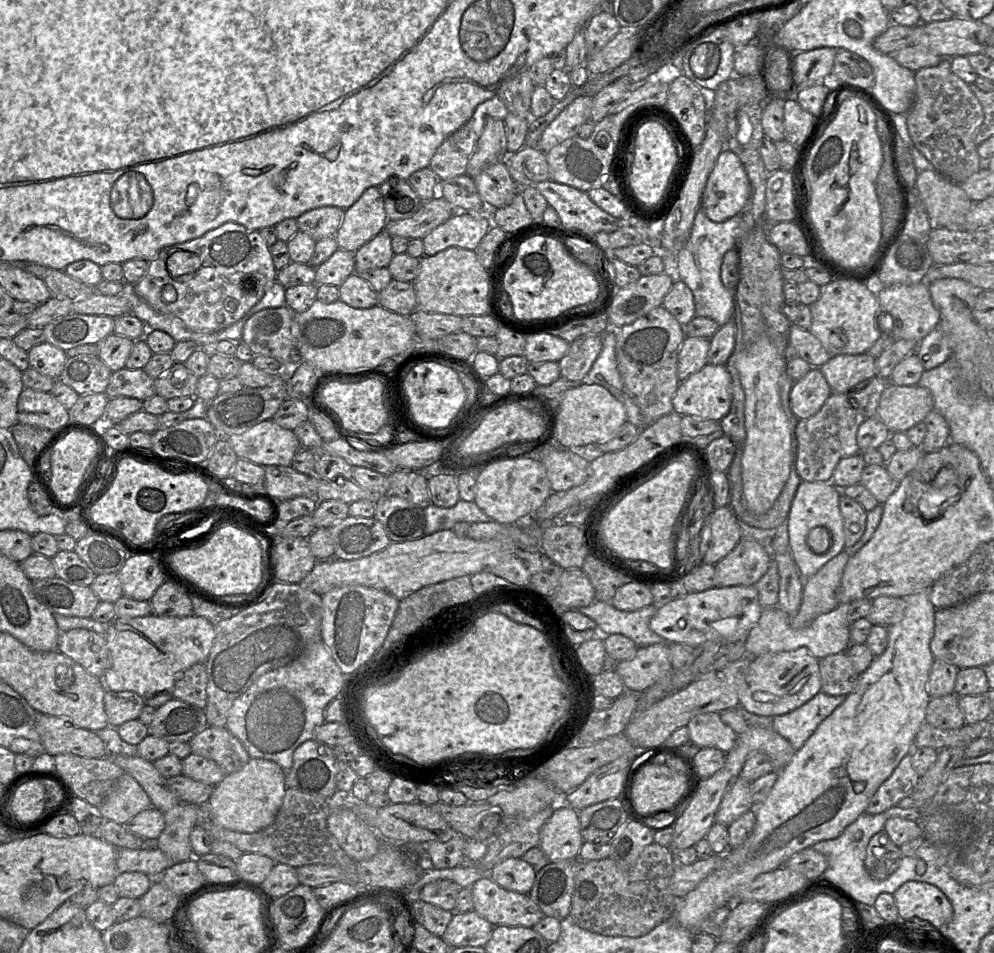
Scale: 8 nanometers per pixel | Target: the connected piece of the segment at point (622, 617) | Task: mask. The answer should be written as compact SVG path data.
M595 601L590 606L570 611L578 611L592 619L598 625L601 636L621 634L631 639L638 648L644 648L666 643L649 626L659 608L651 604L636 611L622 611L611 602Z

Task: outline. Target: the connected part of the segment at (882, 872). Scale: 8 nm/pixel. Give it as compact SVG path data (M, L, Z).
M882 830L869 841L864 865L872 879L882 881L898 868L902 857L901 848Z

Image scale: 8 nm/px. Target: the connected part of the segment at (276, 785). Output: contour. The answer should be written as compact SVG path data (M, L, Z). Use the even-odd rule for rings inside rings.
M250 758L239 771L225 776L216 786L206 803L200 805L199 825L208 830L208 826L220 826L241 833L254 833L270 826L276 818L286 792L286 771L277 763L260 758Z

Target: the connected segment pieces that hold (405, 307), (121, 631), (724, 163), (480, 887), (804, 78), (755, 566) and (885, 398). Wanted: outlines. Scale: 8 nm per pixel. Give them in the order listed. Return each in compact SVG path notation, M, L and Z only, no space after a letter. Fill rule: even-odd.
M392 278L388 286L378 293L378 304L396 314L410 316L418 309L413 283Z
M151 614L133 618L116 617L109 624L105 638L111 654L111 666L102 677L106 690L135 692L142 697L145 705L159 708L174 698L175 682L186 669L197 663L205 663L215 639L215 630L214 625L201 616L177 617Z
M724 148L710 173L702 207L708 218L721 223L742 213L752 195L752 184L740 158Z
M490 876L479 879L470 888L474 911L494 926L532 928L545 916L529 894L507 890Z
M823 47L809 51L794 52L793 94L798 89L823 85L825 76L832 72L836 49Z
M741 539L737 546L715 564L715 587L755 586L771 565L765 549L752 539Z
M889 383L880 397L876 417L891 433L907 432L933 410L933 396L927 388Z

